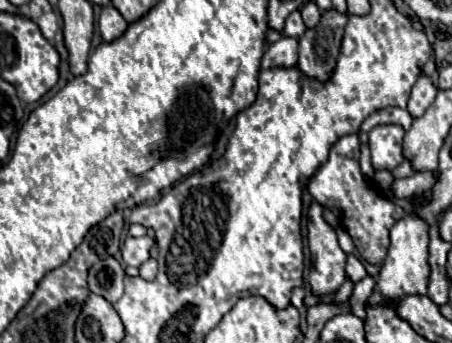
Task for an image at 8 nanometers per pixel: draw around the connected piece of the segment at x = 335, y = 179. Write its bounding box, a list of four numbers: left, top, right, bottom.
[308,133,402,265]

